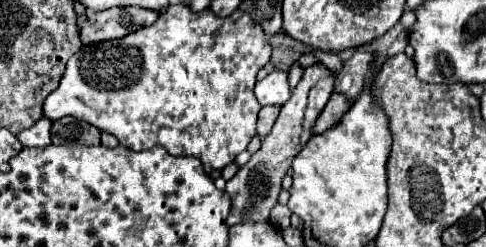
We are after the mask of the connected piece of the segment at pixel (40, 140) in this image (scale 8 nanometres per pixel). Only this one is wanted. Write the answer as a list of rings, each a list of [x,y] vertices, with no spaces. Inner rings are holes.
[[[39,119],[33,127],[21,131],[17,135],[23,147],[47,147],[51,145],[51,121],[49,119]]]

